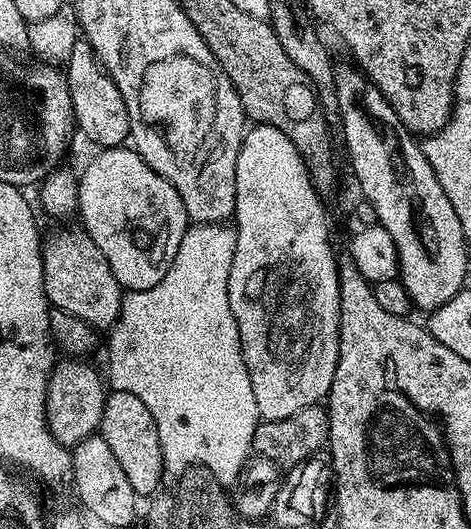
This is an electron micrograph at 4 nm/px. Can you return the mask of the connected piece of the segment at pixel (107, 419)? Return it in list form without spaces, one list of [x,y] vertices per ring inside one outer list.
[[[111,390],[105,400],[105,412],[101,416],[98,433],[103,435],[105,444],[113,451],[117,464],[125,472],[129,484],[133,484],[136,495],[150,496],[160,489],[165,479],[163,457],[161,456],[161,440],[157,436],[157,424],[153,424],[153,416],[149,408],[145,408],[142,400],[137,400],[133,392]]]

